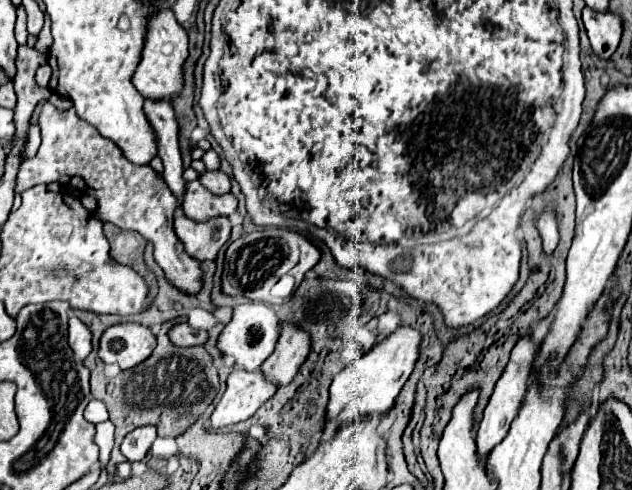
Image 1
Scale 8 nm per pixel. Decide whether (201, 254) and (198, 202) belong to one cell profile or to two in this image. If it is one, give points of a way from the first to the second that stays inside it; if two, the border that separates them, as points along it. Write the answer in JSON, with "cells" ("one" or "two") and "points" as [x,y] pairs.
{"cells":"two","points":[[179,208],[181,208],[184,215],[198,221],[220,215],[233,217]]}

